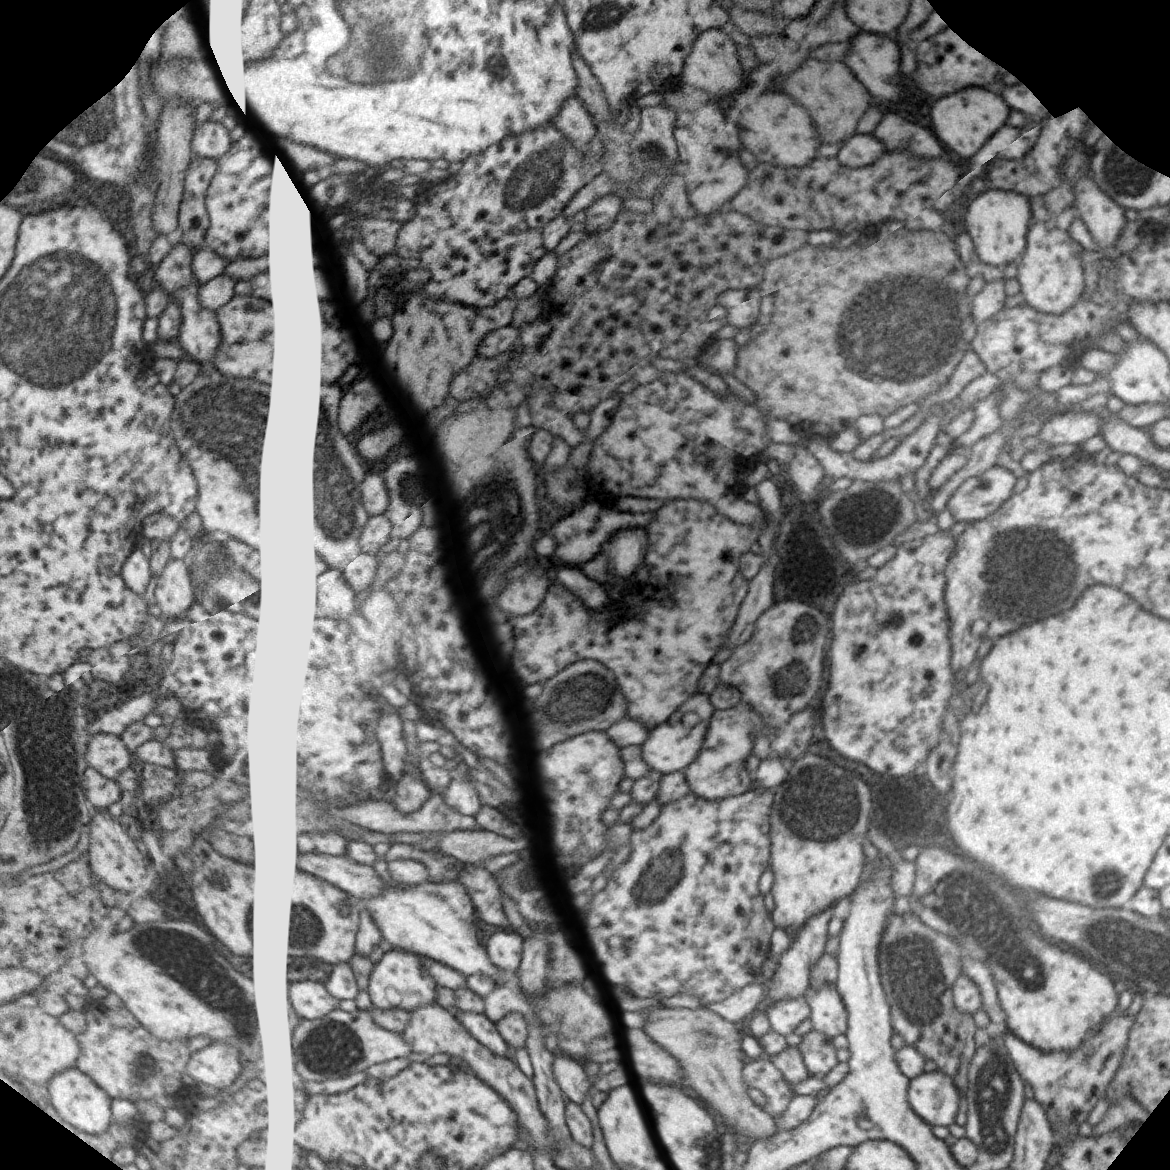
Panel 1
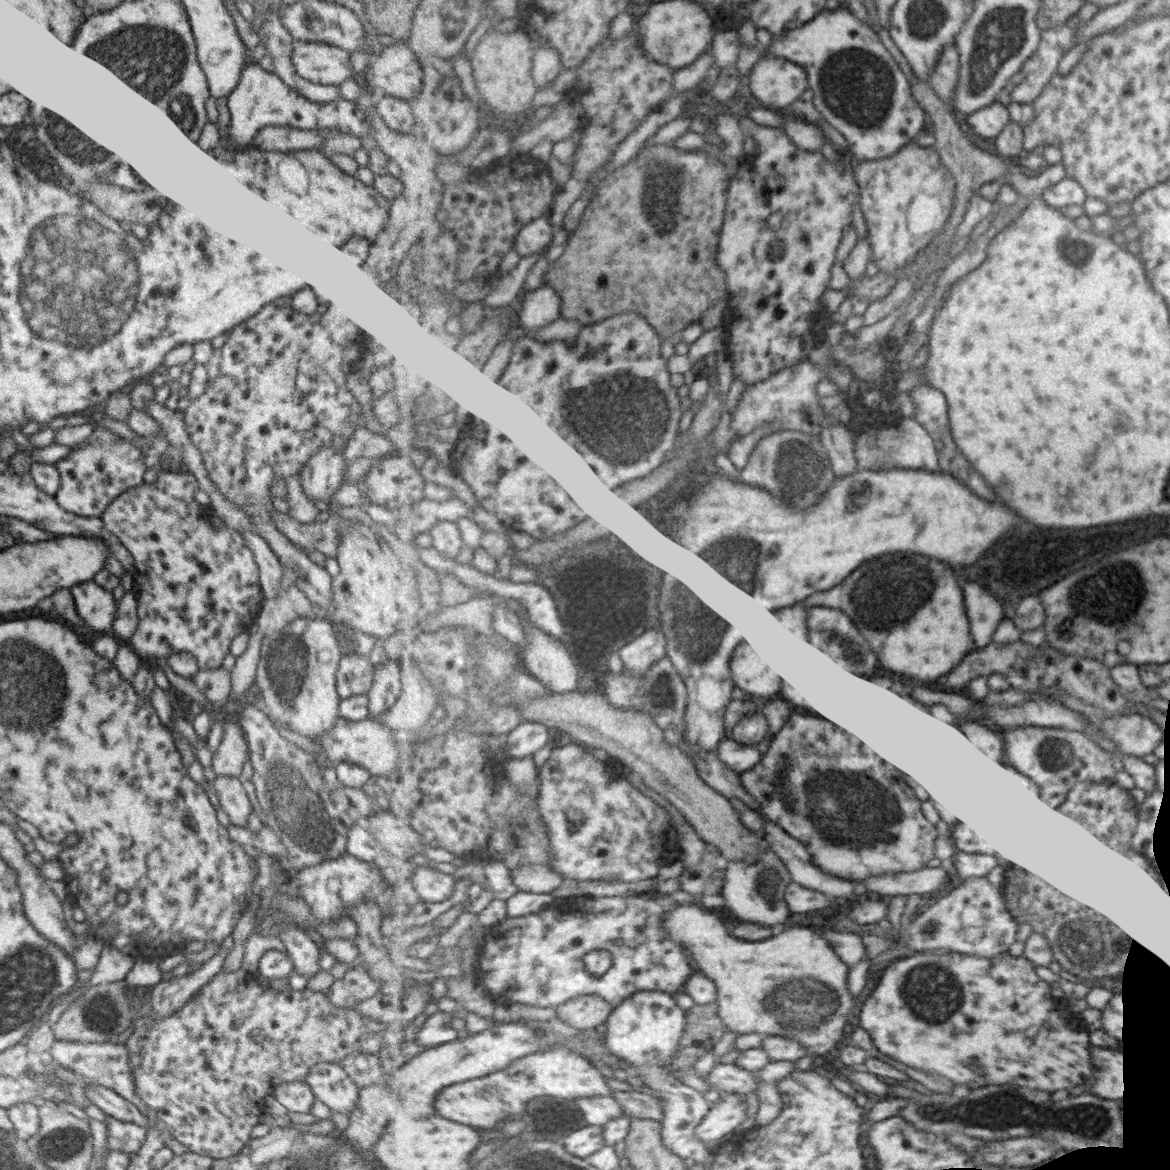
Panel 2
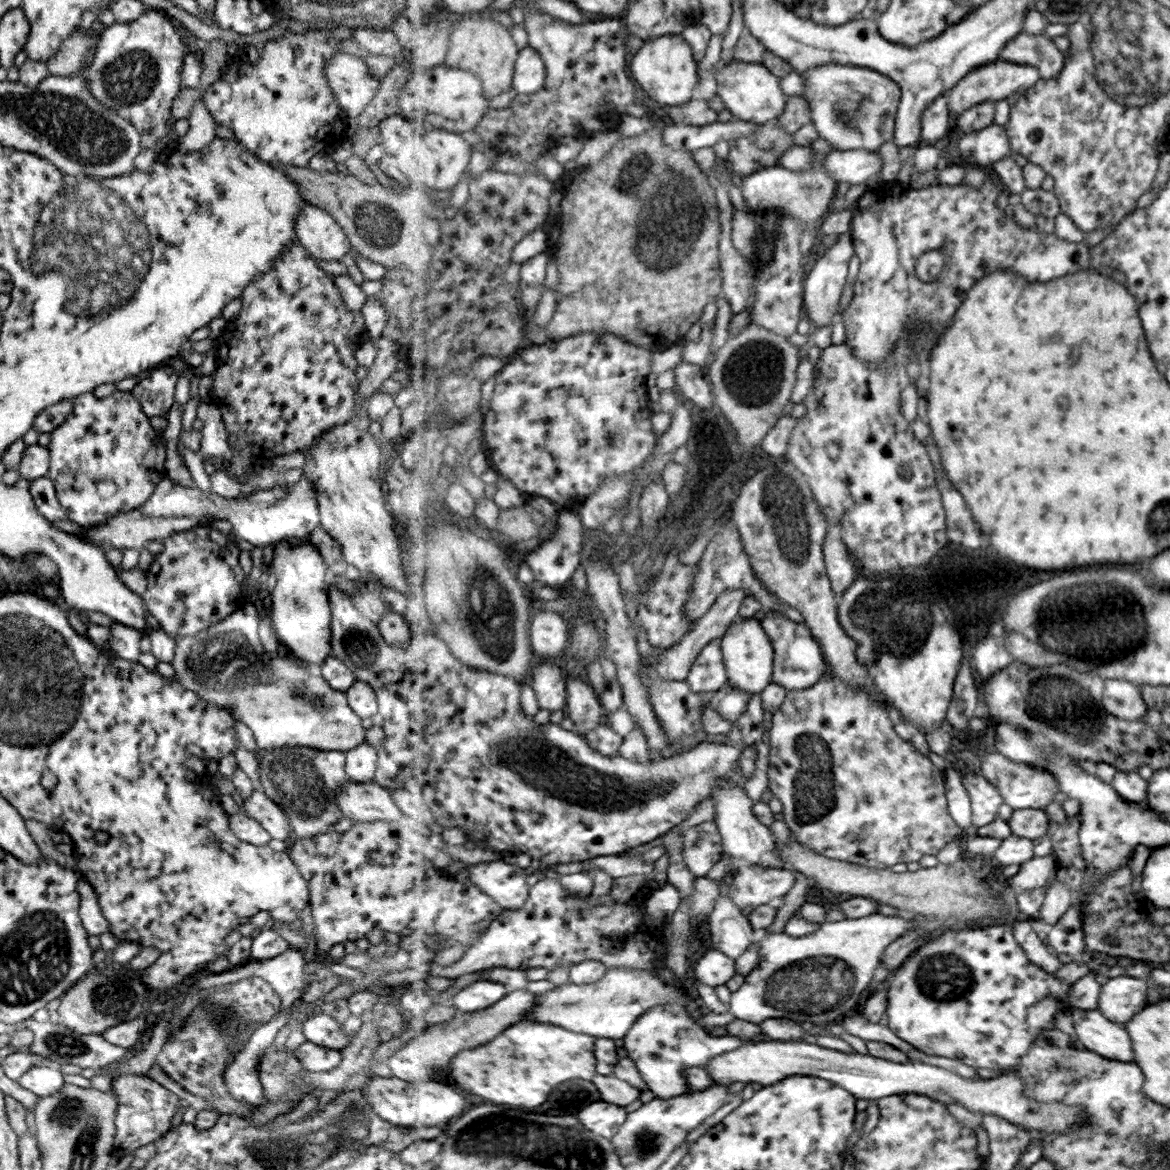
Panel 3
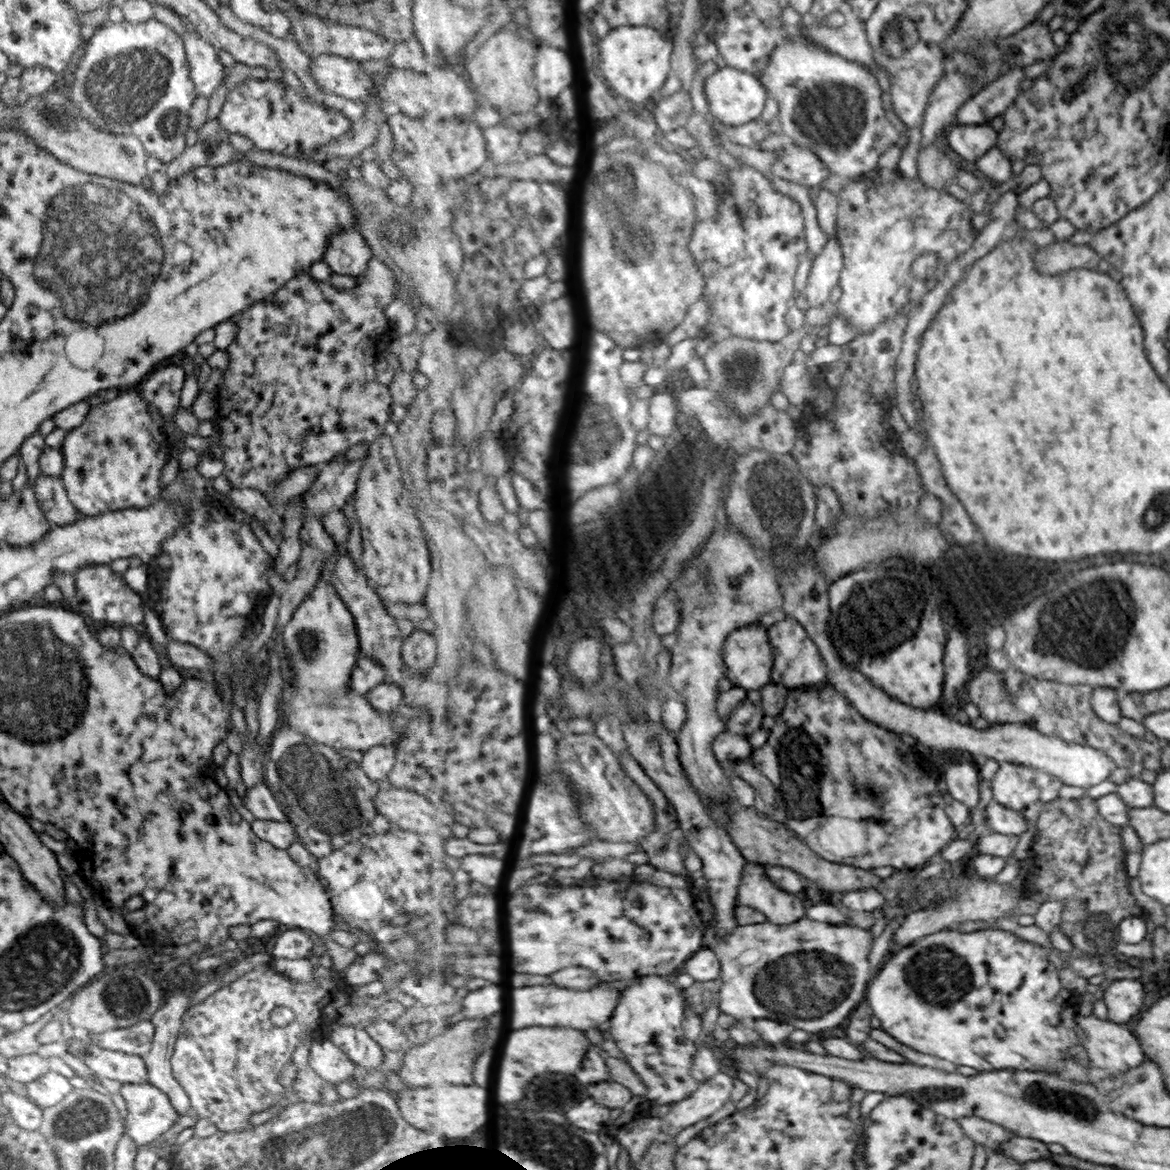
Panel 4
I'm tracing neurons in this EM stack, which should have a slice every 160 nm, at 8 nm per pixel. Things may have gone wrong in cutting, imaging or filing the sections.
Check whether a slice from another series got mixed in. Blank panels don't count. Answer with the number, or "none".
none

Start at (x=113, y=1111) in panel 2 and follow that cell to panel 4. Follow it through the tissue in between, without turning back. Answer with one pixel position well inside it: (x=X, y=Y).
(x=124, y=1069)

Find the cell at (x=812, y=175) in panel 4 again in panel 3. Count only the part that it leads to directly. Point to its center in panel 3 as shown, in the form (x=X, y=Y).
(x=856, y=167)

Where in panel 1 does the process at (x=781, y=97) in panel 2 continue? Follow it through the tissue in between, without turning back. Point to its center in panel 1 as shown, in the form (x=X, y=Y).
(x=1050, y=274)

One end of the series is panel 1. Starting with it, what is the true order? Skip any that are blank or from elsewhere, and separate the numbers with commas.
1, 3, 4, 2

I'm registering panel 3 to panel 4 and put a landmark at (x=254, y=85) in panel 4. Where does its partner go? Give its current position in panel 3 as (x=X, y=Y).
(x=246, y=84)

